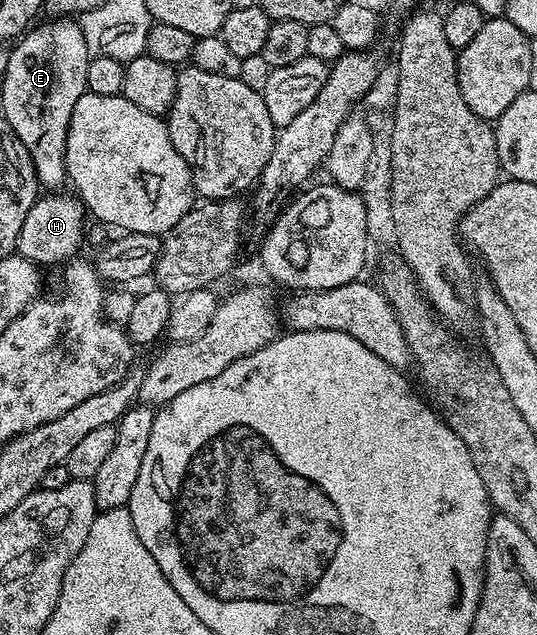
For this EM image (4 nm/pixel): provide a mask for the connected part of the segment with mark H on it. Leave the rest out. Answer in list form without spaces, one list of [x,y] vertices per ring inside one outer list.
[[[49,192],[38,197],[31,212],[27,212],[27,220],[23,220],[21,235],[17,241],[17,249],[20,257],[29,259],[30,262],[37,263],[38,267],[64,264],[78,257],[77,249],[87,238],[87,211],[80,198],[72,193]]]

